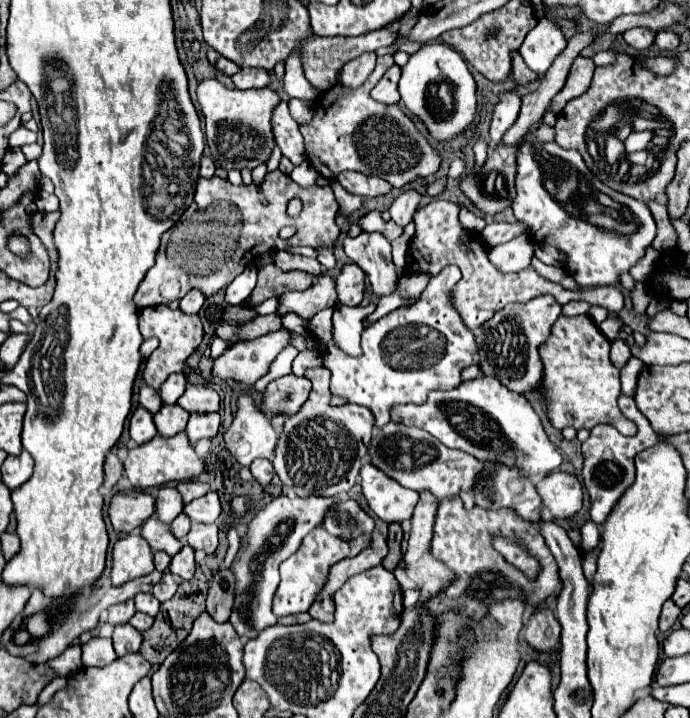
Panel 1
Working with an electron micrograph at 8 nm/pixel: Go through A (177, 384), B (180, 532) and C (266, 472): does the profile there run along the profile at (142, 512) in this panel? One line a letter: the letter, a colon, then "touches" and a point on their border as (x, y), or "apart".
A: apart
B: apart
C: apart

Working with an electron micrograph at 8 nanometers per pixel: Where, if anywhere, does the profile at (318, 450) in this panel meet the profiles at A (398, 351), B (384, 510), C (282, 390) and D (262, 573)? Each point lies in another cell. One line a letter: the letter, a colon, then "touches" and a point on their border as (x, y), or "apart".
A: touches (364, 406)
B: touches (359, 470)
C: touches (310, 382)
D: touches (315, 495)

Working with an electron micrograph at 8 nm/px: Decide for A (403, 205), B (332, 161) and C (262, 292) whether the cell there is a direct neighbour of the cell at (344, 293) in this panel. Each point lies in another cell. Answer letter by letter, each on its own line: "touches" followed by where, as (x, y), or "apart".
A: apart
B: apart
C: apart

